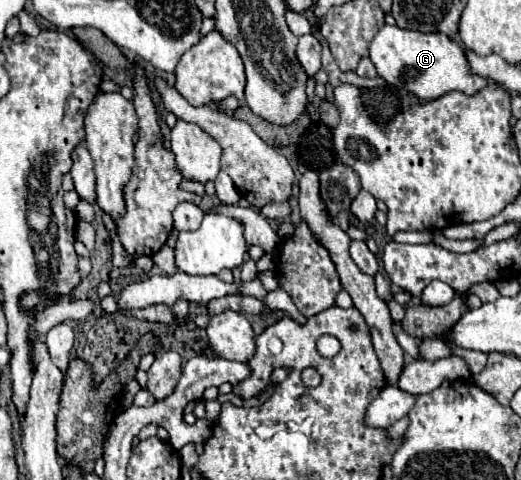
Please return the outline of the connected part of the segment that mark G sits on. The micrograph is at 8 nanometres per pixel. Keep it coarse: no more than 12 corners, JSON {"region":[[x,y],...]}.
{"region":[[386,24],[370,60],[422,100],[486,86],[444,34]]}

